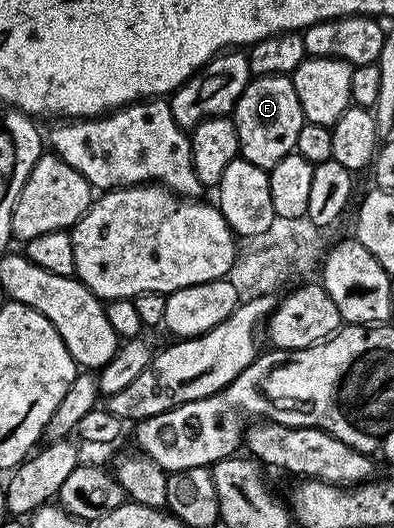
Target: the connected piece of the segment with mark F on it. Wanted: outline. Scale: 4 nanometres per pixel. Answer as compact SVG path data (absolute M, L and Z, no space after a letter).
M259 75L251 78L250 84L240 93L232 112L232 118L238 134L238 154L252 165L271 168L285 155L291 154L296 145L296 136L303 125L300 97L296 97L293 78L289 75Z

